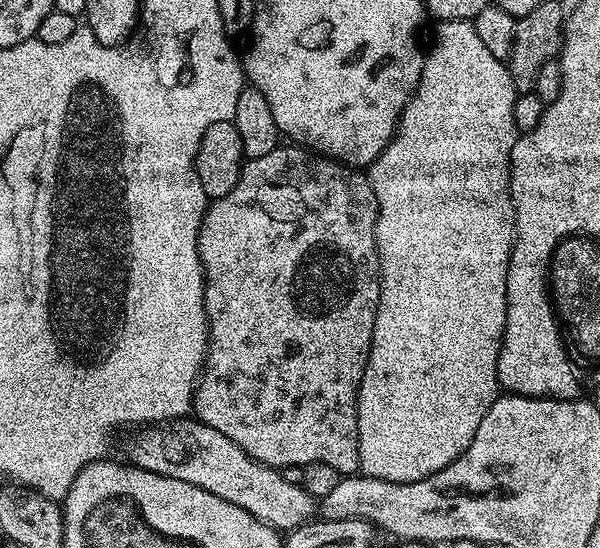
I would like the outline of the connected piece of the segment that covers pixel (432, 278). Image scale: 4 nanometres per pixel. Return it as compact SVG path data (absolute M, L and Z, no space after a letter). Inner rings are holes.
M441 21L435 42L426 50L419 86L399 117L395 138L385 151L366 170L368 181L377 199L377 227L375 242L379 252L379 306L373 323L373 339L365 375L359 384L357 399L357 435L359 436L359 473L368 479L387 481L391 485L405 485L421 481L449 467L473 443L485 411L500 396L497 379L497 359L505 335L507 314L507 272L515 242L515 202L511 200L511 152L520 132L515 122L517 90L506 64L498 61L481 43L474 24L470 21Z

